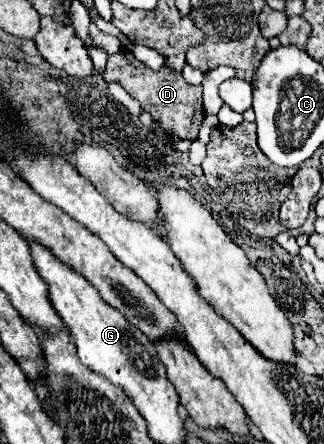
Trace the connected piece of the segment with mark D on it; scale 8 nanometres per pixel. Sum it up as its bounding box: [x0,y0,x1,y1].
[103,52,205,140]

